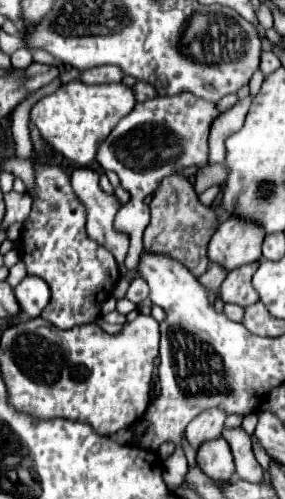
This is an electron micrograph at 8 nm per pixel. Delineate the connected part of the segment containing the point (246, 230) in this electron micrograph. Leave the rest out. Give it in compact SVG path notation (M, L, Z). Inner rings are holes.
M230 215L220 223L212 241L208 243L208 257L214 263L224 265L228 271L240 265L262 259L262 241L266 231L258 221L246 221Z

